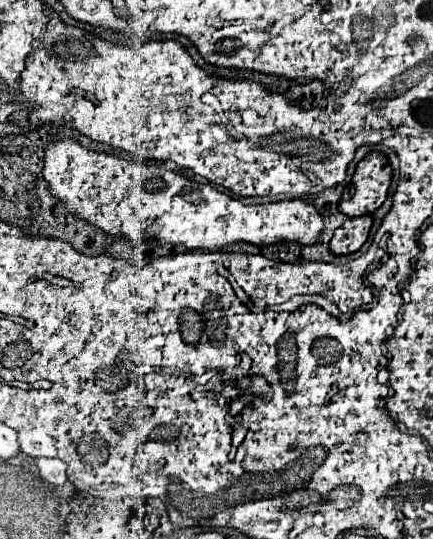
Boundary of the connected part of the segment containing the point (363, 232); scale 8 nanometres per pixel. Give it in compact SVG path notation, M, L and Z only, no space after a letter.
M371 215L345 219L345 223L339 229L335 229L335 235L331 239L331 251L335 255L347 255L357 251L367 241L371 225L373 225Z

